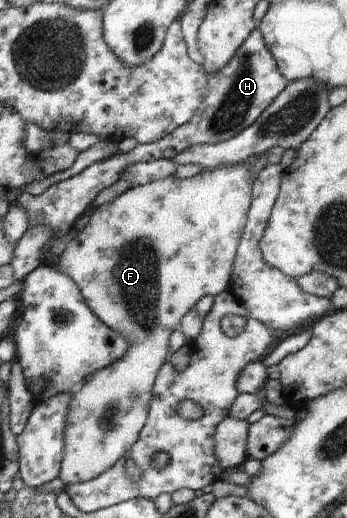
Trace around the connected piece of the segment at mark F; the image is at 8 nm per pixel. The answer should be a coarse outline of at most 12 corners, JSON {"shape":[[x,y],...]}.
{"shape":[[253,160],[131,187],[55,268],[130,342],[65,417],[59,477],[138,439],[169,339],[228,289]]}

